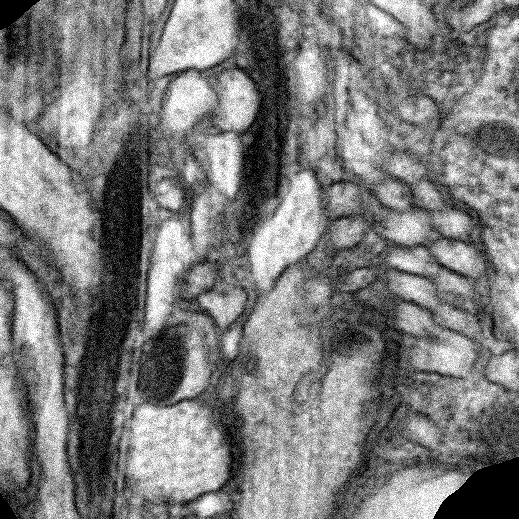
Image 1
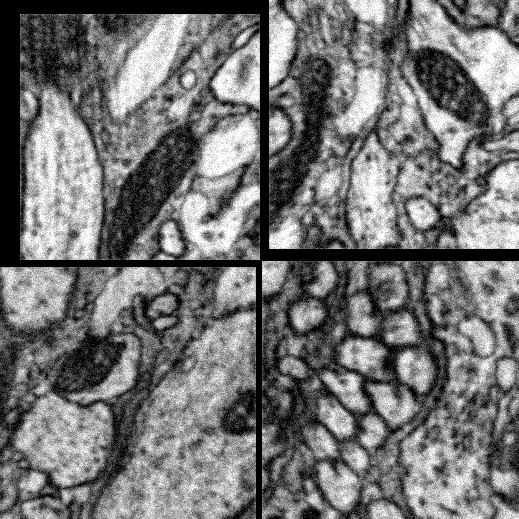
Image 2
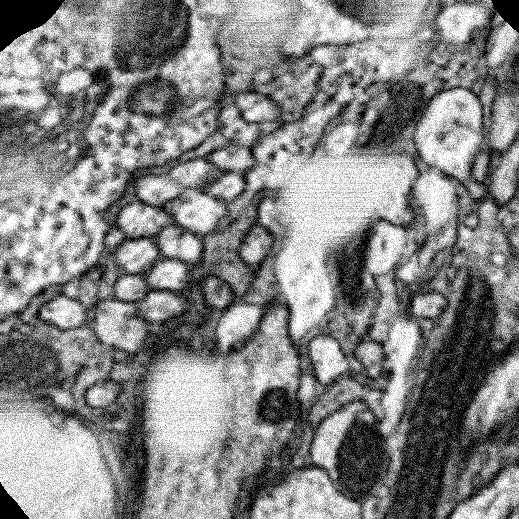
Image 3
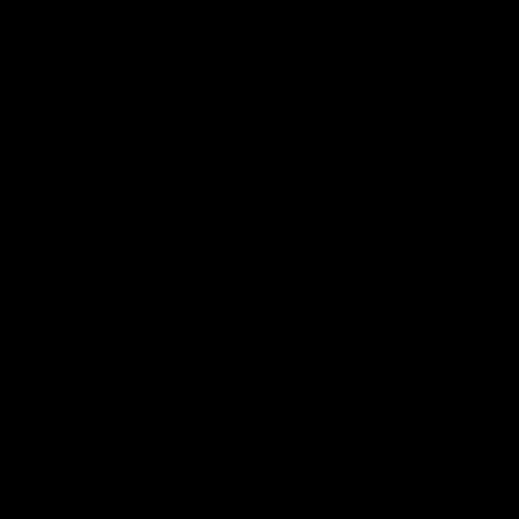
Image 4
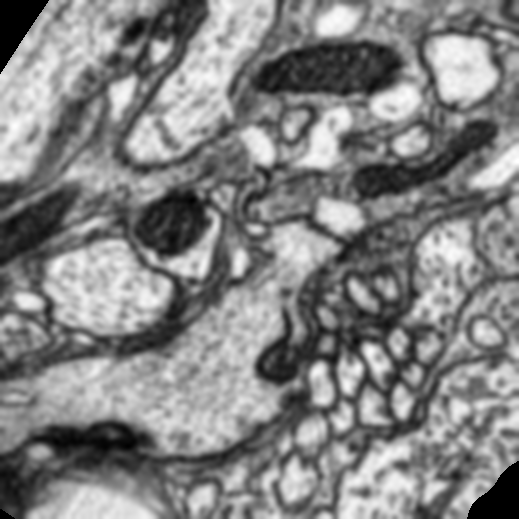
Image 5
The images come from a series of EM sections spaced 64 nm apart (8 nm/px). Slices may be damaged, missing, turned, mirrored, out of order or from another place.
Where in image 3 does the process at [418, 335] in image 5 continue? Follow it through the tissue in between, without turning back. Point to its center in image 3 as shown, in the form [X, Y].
[233, 156]

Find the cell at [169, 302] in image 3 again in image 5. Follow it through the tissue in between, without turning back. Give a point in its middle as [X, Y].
[308, 438]

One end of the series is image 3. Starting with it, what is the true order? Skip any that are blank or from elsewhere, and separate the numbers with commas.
3, 1, 2, 5

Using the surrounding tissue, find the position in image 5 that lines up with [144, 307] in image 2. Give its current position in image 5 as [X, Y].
[244, 193]

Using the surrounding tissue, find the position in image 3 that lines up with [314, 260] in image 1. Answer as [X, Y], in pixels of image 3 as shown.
[262, 282]

